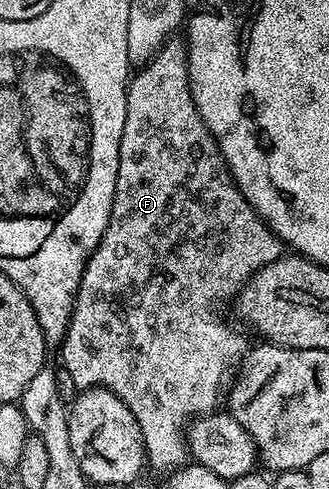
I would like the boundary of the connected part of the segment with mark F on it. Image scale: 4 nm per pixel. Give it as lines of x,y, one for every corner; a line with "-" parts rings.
176,41
165,42
164,47
149,62
144,63
131,75
126,96
126,128
122,128
118,176
110,220
106,224
106,232
98,248
88,259
87,276
80,281
72,305
68,331
58,350
61,360
64,361
61,362
62,369
70,372
70,376
74,376
76,387
105,386
107,390
114,392
114,396
118,396
118,400
122,400
122,404
126,404
126,408
130,408
130,412
134,412
134,420
138,420
138,428
142,432
147,465
165,472
179,470
189,461
186,423
197,416
211,414
221,409
222,399
226,394
226,383
233,371
244,361
250,349
250,343
244,339
245,331
235,330
230,323
224,322
220,309
223,308
224,302
231,303
235,299
252,275
257,274
266,264
282,257
280,237
244,199
231,172
228,171
228,166
224,163
224,157
220,154
214,136
206,128
202,116
198,116
198,108
192,99
188,79
188,48
183,41

